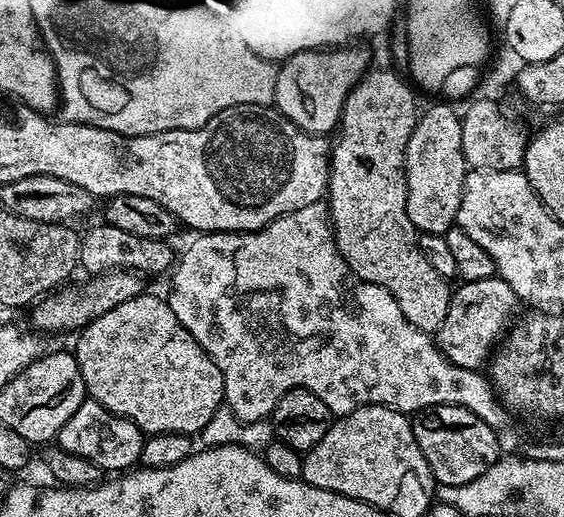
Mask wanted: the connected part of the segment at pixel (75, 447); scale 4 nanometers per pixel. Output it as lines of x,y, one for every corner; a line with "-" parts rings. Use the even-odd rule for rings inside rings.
88,397
77,409
77,413
73,413
73,417
69,417
65,425
61,425
57,445
63,451
93,461
93,465
97,465
105,473
123,473
139,463
144,438
143,430
133,421
109,413
105,405

